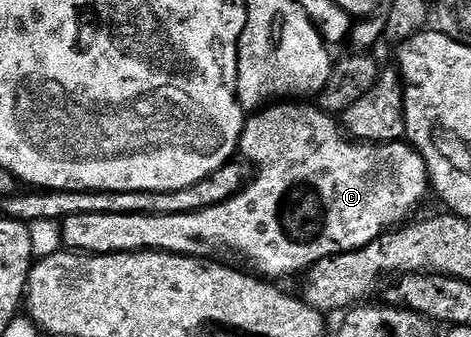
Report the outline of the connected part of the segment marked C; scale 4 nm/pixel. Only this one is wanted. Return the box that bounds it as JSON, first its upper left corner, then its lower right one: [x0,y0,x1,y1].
[61,103,429,279]

